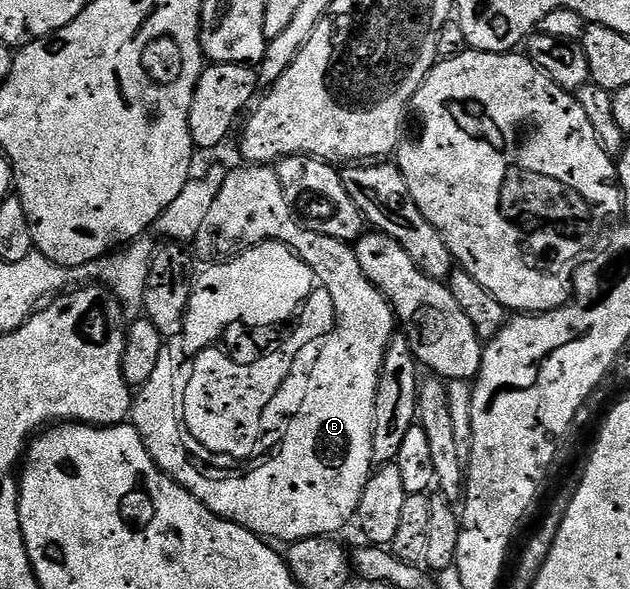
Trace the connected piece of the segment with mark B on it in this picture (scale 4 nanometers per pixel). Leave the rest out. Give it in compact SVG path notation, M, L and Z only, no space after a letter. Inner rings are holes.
M241 164L238 170L231 171L226 178L225 170L221 166L209 166L201 175L199 174L190 177L183 192L175 196L174 202L167 204L167 208L157 221L156 233L161 233L162 239L172 240L178 244L189 244L197 234L196 257L211 258L207 260L233 256L238 253L239 248L257 246L261 242L281 242L289 246L313 269L316 281L326 288L324 292L315 294L307 304L307 307L311 308L307 320L313 320L313 332L319 334L321 328L321 332L327 336L326 359L323 360L323 368L318 368L317 374L313 374L313 385L309 386L309 396L305 398L305 410L301 410L301 418L297 418L297 422L293 422L293 430L289 430L289 442L285 442L285 455L277 458L273 466L265 466L265 470L257 470L257 474L249 475L248 478L236 479L232 483L202 477L198 463L182 454L180 445L184 438L179 413L183 409L179 398L181 378L164 365L155 368L155 376L151 376L151 380L147 380L147 384L136 391L131 410L135 418L137 414L135 419L137 431L159 469L174 478L183 488L187 488L208 510L215 512L220 518L231 520L266 540L282 538L285 544L292 544L304 538L336 535L338 533L336 530L341 530L348 522L354 521L363 496L363 488L367 488L369 475L375 469L373 461L375 396L385 353L395 333L393 307L390 306L388 298L377 289L377 285L367 280L357 259L357 251L350 243L335 240L331 236L323 236L308 225L300 221L297 223L293 219L294 207L289 205L289 198L283 196L279 176L272 165Z

